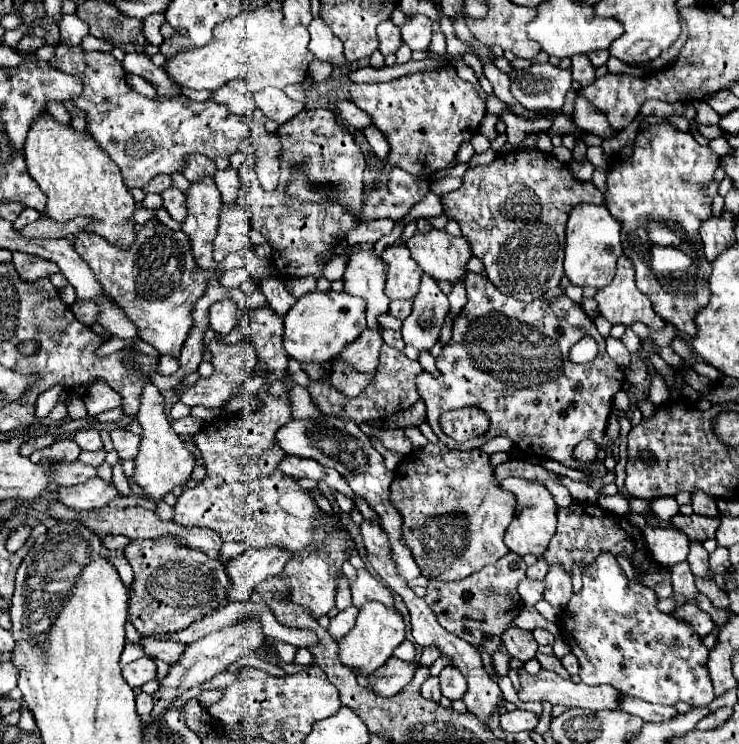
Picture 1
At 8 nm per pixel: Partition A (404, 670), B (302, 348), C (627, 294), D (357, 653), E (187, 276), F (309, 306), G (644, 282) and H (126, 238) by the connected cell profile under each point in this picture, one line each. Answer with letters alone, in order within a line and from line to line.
A
B F
C
D
E
G
H

